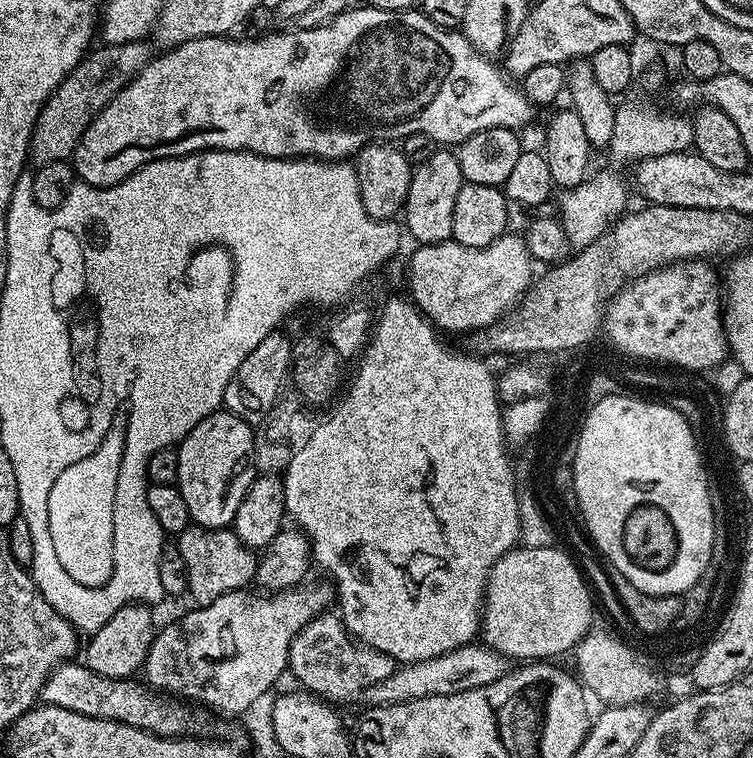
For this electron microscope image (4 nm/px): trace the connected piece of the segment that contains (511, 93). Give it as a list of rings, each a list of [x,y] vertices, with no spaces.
[[[357,6],[346,10],[342,14],[338,14],[330,22],[326,22],[317,28],[297,28],[295,30],[272,30],[269,36],[260,36],[257,40],[232,40],[236,38],[229,38],[228,36],[211,36],[210,38],[198,38],[190,42],[182,42],[177,48],[169,48],[161,51],[159,54],[153,55],[148,64],[142,71],[135,76],[129,84],[114,97],[106,107],[96,115],[90,122],[90,126],[86,126],[86,130],[82,134],[82,138],[78,142],[75,152],[70,157],[70,163],[79,179],[85,180],[88,183],[89,189],[93,188],[113,188],[114,185],[120,184],[127,176],[132,176],[139,168],[143,168],[145,164],[149,164],[151,160],[167,160],[170,156],[186,156],[198,152],[206,152],[209,150],[238,150],[239,152],[253,152],[259,156],[269,156],[270,158],[282,158],[283,160],[294,160],[297,158],[311,158],[314,160],[339,160],[341,162],[347,161],[349,158],[355,157],[356,153],[368,144],[375,144],[377,142],[399,142],[405,136],[421,132],[422,134],[430,134],[430,138],[436,140],[437,145],[440,146],[458,146],[466,138],[470,138],[470,134],[478,134],[478,130],[486,130],[487,128],[510,128],[513,130],[521,130],[532,120],[532,112],[534,112],[534,105],[529,102],[524,93],[523,87],[516,88],[511,79],[499,67],[496,68],[491,64],[493,62],[487,55],[479,52],[478,49],[472,45],[460,30],[449,30],[446,28],[439,28],[434,26],[434,22],[430,22],[430,18],[426,18],[423,11],[409,10],[407,12],[391,12],[390,10],[378,10],[377,8],[370,8],[367,6]]]

